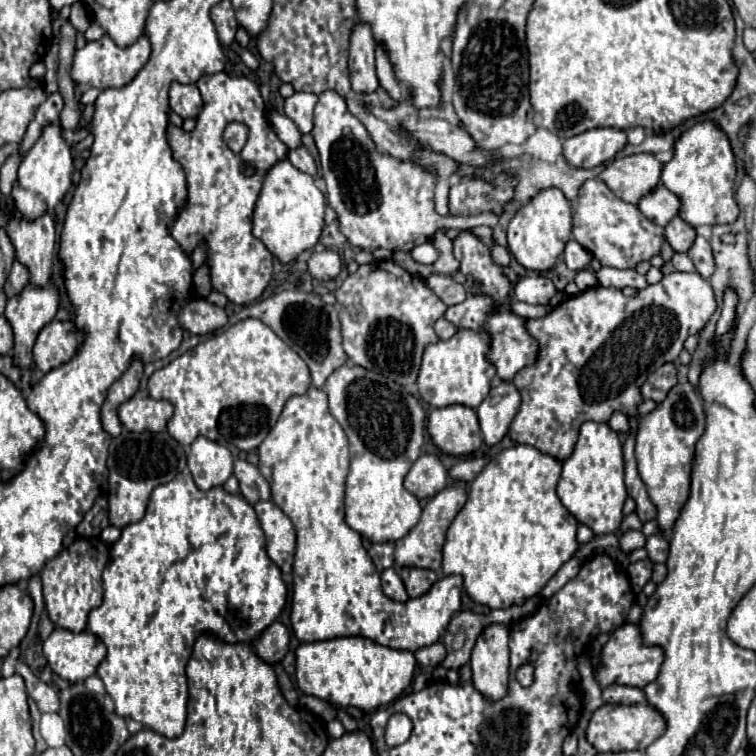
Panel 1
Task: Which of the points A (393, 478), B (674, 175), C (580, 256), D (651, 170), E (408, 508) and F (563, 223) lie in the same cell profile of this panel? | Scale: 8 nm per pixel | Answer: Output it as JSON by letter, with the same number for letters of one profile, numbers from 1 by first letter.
{"A":1,"B":2,"C":3,"D":4,"E":1,"F":5}

